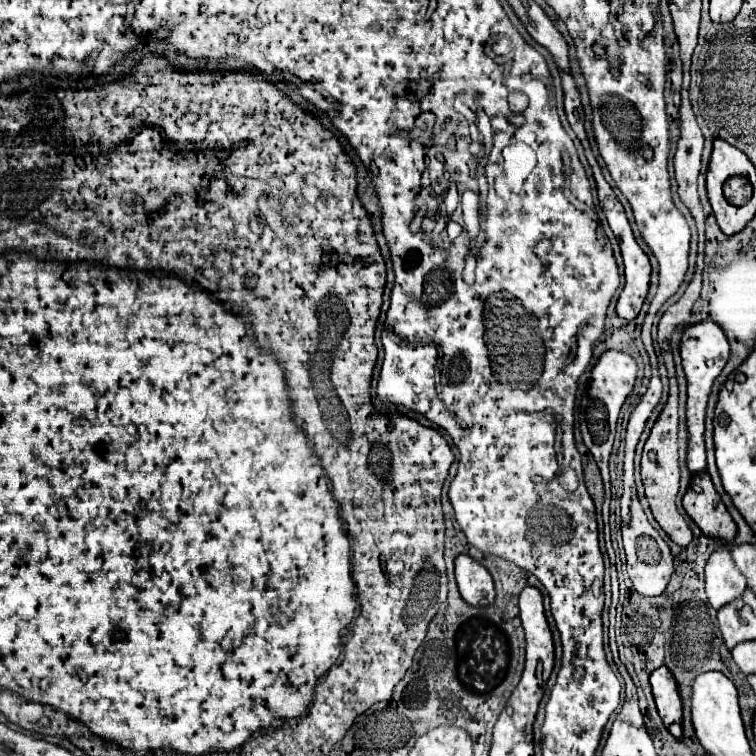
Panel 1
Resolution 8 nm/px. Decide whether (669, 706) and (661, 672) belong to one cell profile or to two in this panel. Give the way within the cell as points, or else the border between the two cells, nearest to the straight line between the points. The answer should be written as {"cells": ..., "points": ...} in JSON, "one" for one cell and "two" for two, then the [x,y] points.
{"cells":"one","points":[[665,688]]}

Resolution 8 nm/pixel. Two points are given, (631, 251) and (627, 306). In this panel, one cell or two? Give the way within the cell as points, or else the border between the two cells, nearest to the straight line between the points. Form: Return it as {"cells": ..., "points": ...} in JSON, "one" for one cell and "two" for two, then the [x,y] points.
{"cells":"one","points":[[632,267],[626,293]]}

